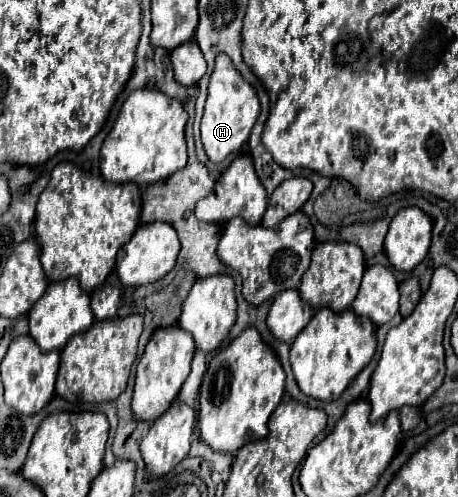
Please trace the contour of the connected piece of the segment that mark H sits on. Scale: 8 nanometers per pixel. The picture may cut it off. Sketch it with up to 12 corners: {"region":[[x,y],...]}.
{"region":[[218,54],[202,116],[202,144],[222,162],[248,140],[256,90]]}

